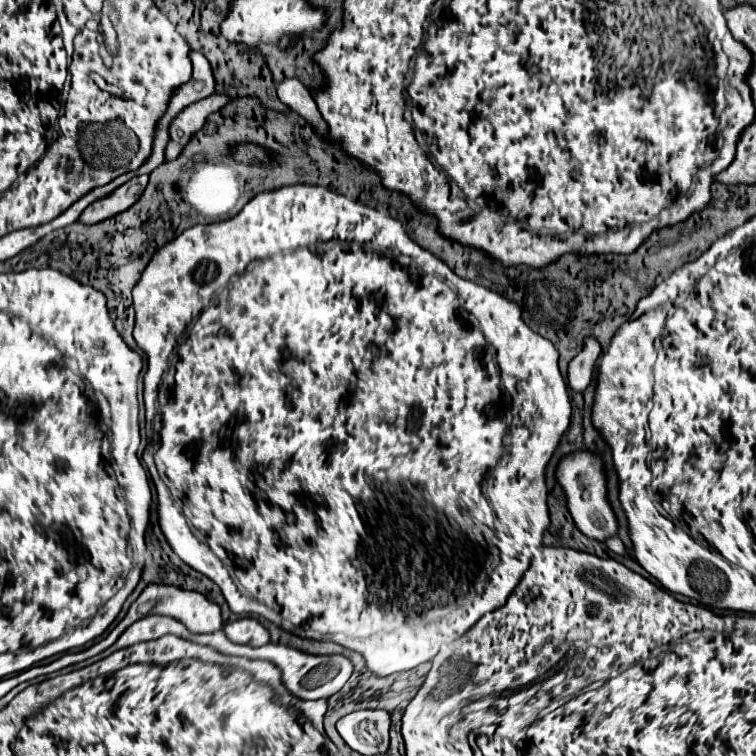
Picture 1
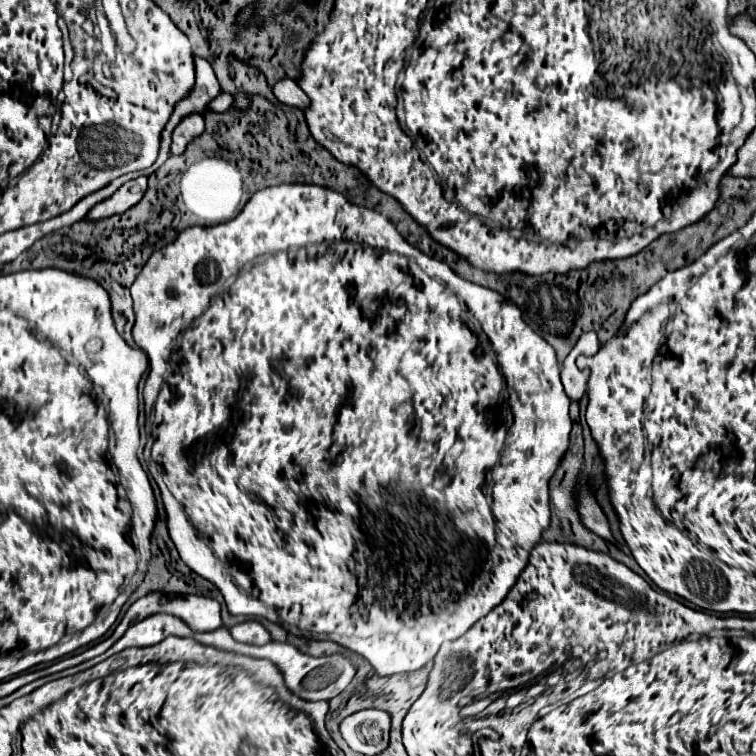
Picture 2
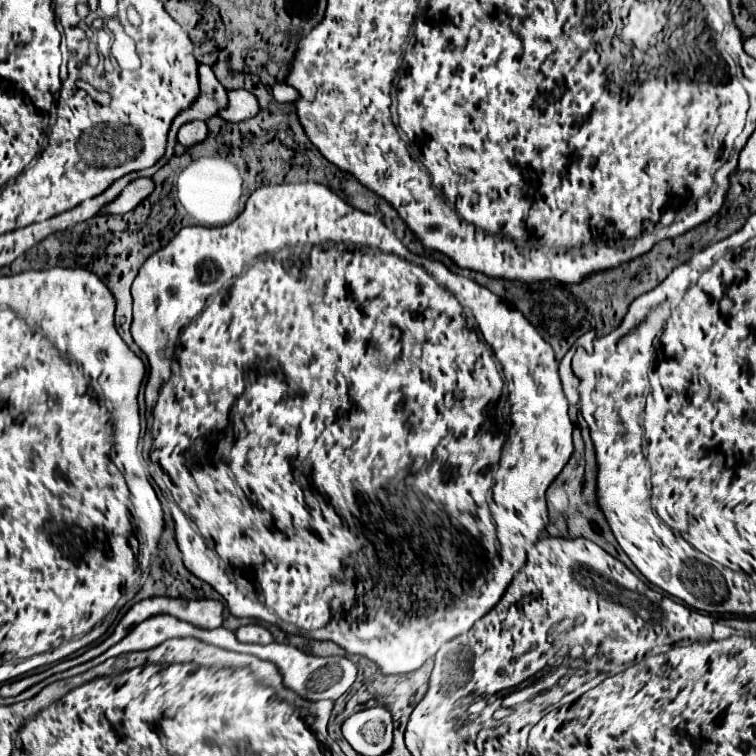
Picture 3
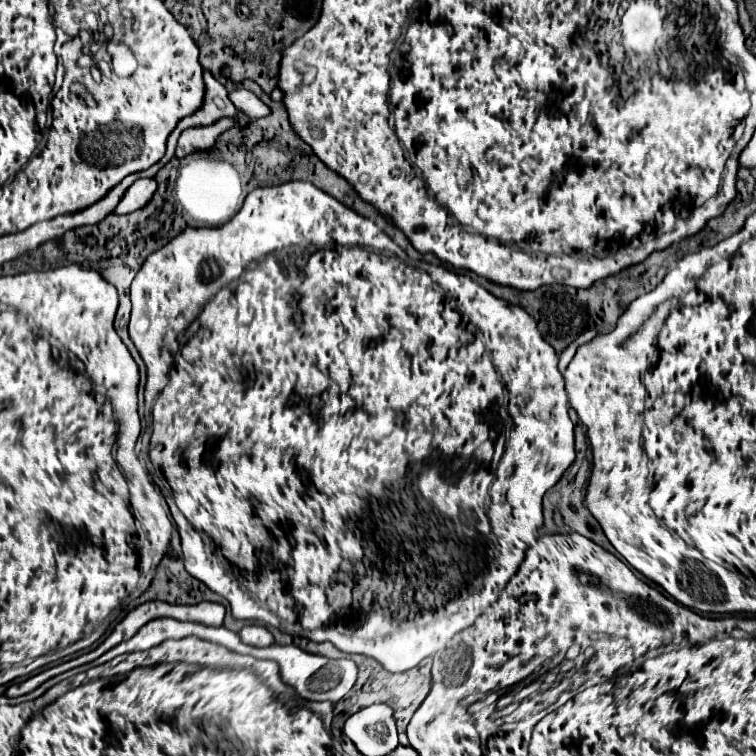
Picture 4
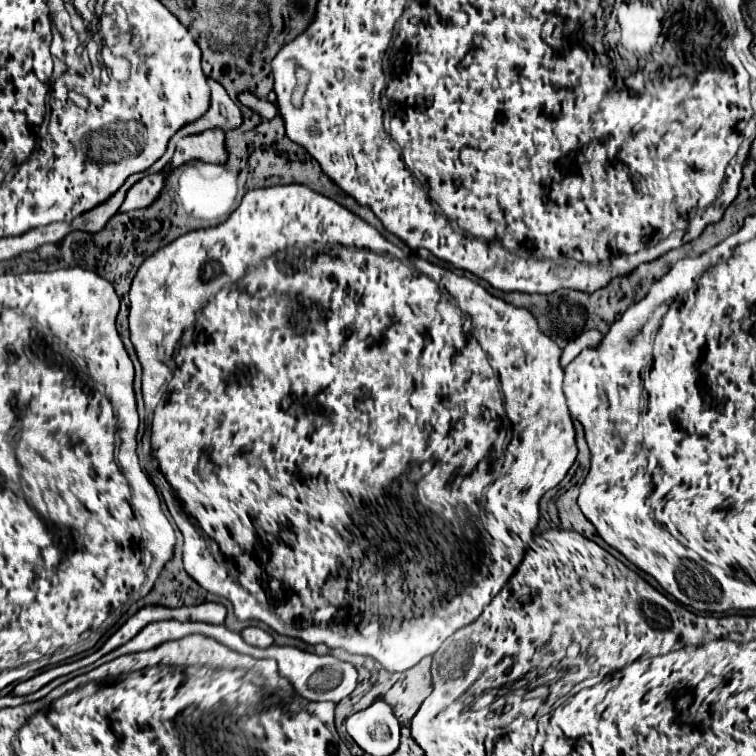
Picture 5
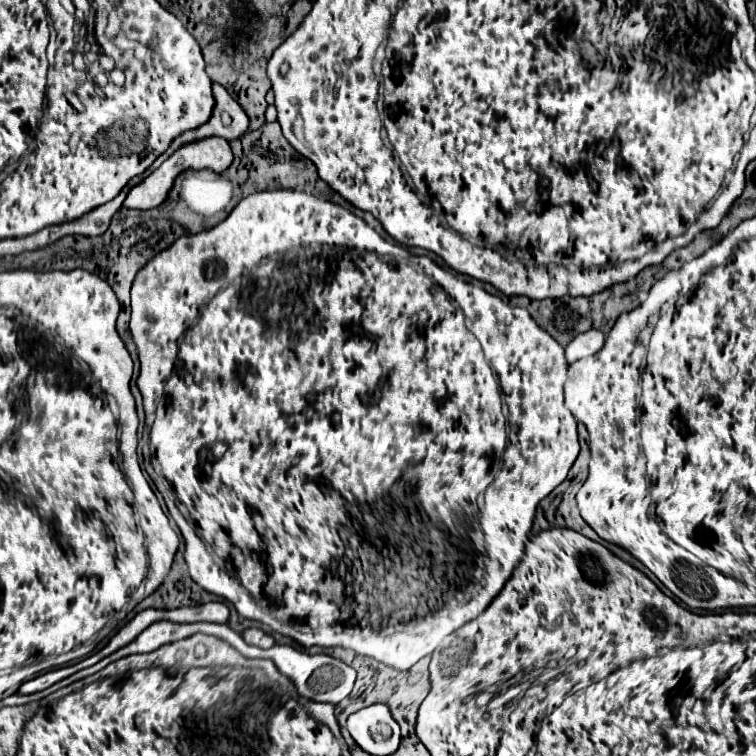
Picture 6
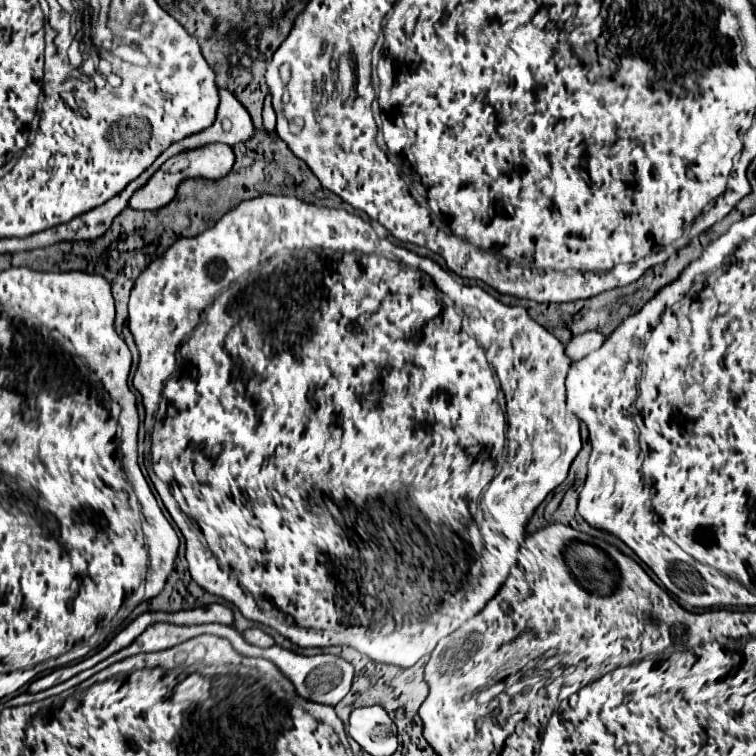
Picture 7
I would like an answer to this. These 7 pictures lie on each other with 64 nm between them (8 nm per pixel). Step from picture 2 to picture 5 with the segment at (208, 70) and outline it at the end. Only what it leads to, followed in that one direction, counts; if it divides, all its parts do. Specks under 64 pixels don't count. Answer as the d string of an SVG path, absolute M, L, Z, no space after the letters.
M208 80L210 82L210 88L212 88L212 104L210 104L210 110L196 122L180 128L180 132L176 132L168 144L168 150L166 154L172 156L174 154L174 148L178 144L180 138L184 136L192 136L192 134L202 134L206 130L212 130L212 128L218 128L218 130L224 130L224 132L230 132L230 130L236 130L242 126L242 112L238 108L238 104L234 100L230 100L230 96L226 94L226 90L216 82L216 80Z

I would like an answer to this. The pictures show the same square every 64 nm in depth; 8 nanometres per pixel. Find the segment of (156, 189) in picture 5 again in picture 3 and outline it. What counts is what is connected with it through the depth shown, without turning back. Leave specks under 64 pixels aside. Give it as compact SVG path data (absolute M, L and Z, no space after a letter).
M138 178L124 188L124 192L116 198L116 204L108 204L108 208L104 208L104 214L126 214L148 196L148 178Z

